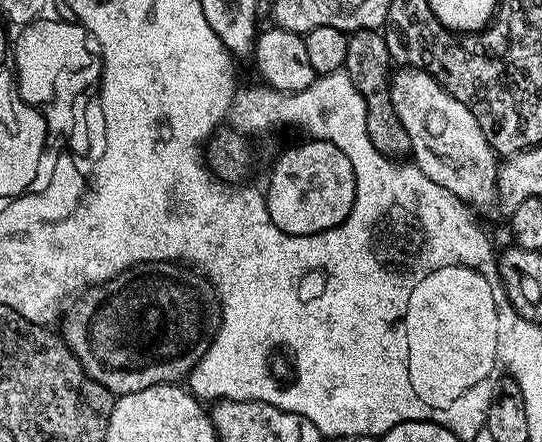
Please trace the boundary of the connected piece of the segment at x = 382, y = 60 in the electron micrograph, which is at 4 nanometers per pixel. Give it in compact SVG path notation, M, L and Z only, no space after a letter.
M362 28L359 32L351 32L348 36L348 58L344 71L352 80L352 86L364 98L366 103L366 125L368 138L372 138L372 146L391 158L406 158L411 155L412 138L408 138L408 130L404 130L404 122L400 122L400 114L396 114L396 106L392 106L390 93L390 77L392 75L392 57L381 31Z

